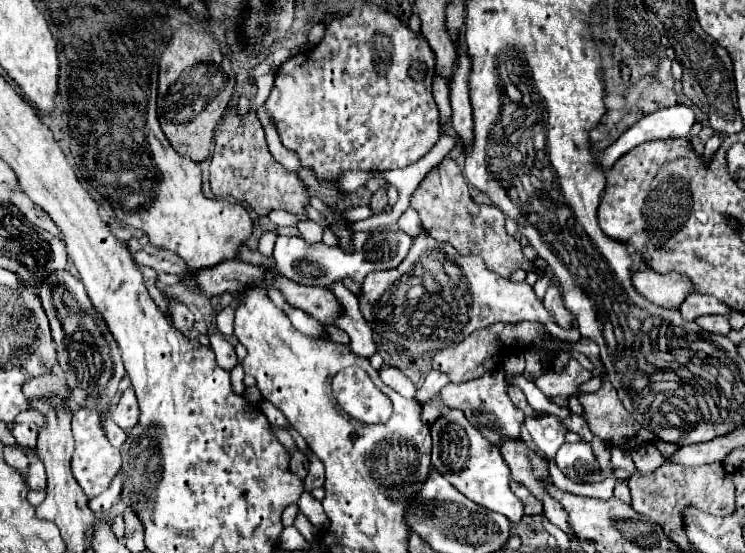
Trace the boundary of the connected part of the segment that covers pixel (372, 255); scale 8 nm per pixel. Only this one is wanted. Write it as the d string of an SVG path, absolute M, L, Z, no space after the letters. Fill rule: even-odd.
M383 230L373 232L359 252L341 252L341 248L329 248L325 244L307 244L301 236L277 236L273 258L279 276L285 276L287 280L293 280L303 286L329 288L331 284L343 282L345 278L351 278L353 282L361 284L363 278L373 270L395 268L407 256L411 242L413 238L407 236L403 230Z

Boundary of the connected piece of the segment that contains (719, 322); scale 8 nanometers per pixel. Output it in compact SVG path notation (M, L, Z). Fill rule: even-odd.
M701 316L695 320L697 326L701 330L707 330L711 334L721 334L721 336L727 336L729 334L729 322L725 316Z

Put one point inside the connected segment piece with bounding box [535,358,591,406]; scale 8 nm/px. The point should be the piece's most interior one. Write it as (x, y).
(558, 387)

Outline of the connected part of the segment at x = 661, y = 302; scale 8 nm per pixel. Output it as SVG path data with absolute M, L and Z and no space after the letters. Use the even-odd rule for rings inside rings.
M637 270L633 272L633 288L657 306L679 308L693 292L693 282L677 272L659 274L653 270Z

